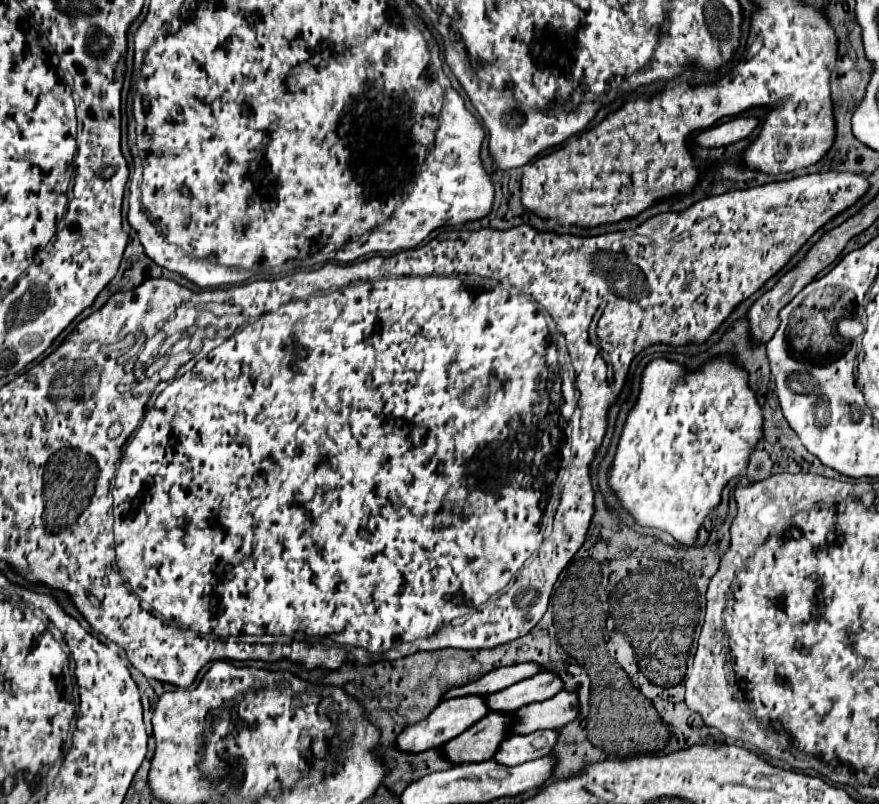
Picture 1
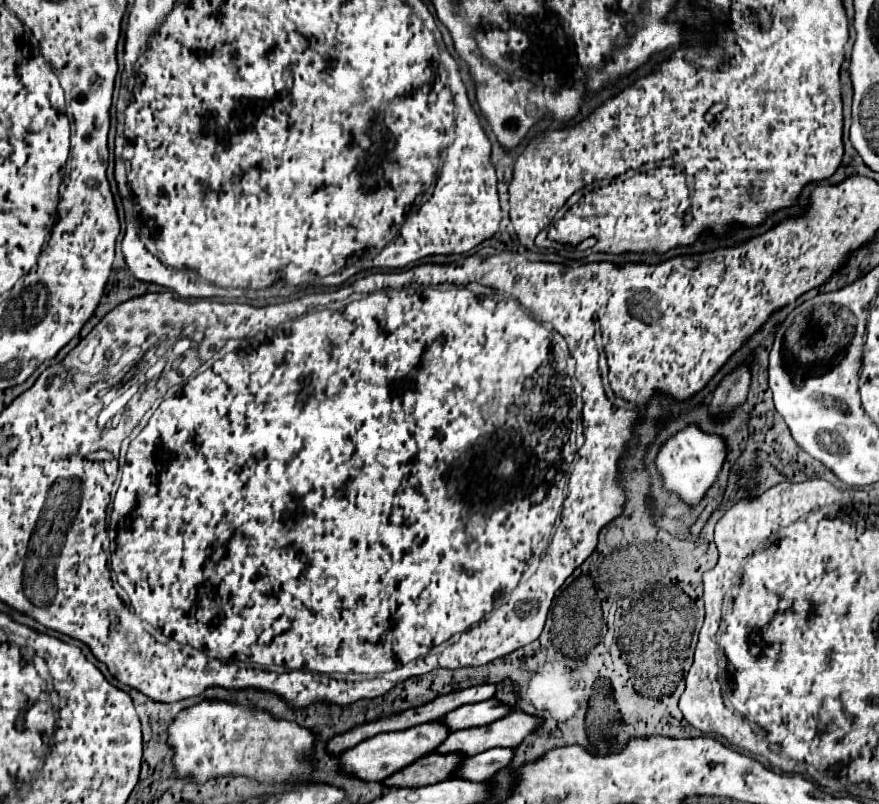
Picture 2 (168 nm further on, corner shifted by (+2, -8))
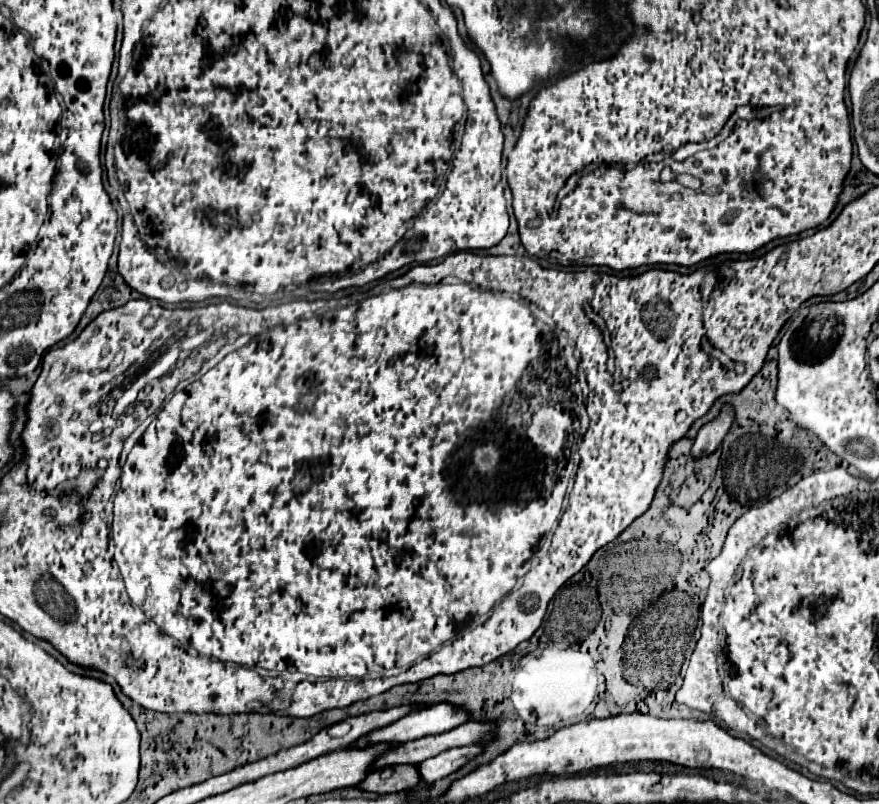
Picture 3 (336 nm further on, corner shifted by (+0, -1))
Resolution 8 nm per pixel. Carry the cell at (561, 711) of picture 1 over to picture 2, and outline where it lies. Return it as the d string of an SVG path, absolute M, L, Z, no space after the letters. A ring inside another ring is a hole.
M513 711L489 725L449 733L447 739L435 749L435 753L455 753L469 757L493 747L517 747L539 723L541 719L537 717L531 717L523 711Z

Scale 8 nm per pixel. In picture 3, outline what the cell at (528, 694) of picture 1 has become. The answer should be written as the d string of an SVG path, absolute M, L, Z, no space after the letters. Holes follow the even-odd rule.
M441 702L439 706L429 706L419 712L411 712L397 722L379 728L355 742L355 746L369 746L373 742L391 742L391 744L403 744L415 738L423 738L429 734L441 734L451 730L453 726L459 726L467 722L467 710L461 706L451 706Z

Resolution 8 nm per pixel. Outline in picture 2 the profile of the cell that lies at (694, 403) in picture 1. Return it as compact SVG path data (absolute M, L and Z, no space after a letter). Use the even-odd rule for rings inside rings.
M691 425L685 431L671 437L663 445L661 453L657 455L657 469L659 469L659 473L663 473L665 489L675 491L683 501L695 505L703 499L707 489L717 481L717 475L723 467L725 455L727 455L727 449L725 449L725 443L719 435L705 437L701 429Z

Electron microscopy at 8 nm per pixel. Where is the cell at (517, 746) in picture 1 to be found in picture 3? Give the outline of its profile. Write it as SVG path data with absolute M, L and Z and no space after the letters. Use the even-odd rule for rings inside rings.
M471 744L471 746L461 746L461 748L451 748L435 758L429 758L425 762L419 764L419 772L421 772L421 778L429 784L457 772L461 766L465 766L465 762L469 762L471 758L483 754L483 748L477 746L477 744Z

